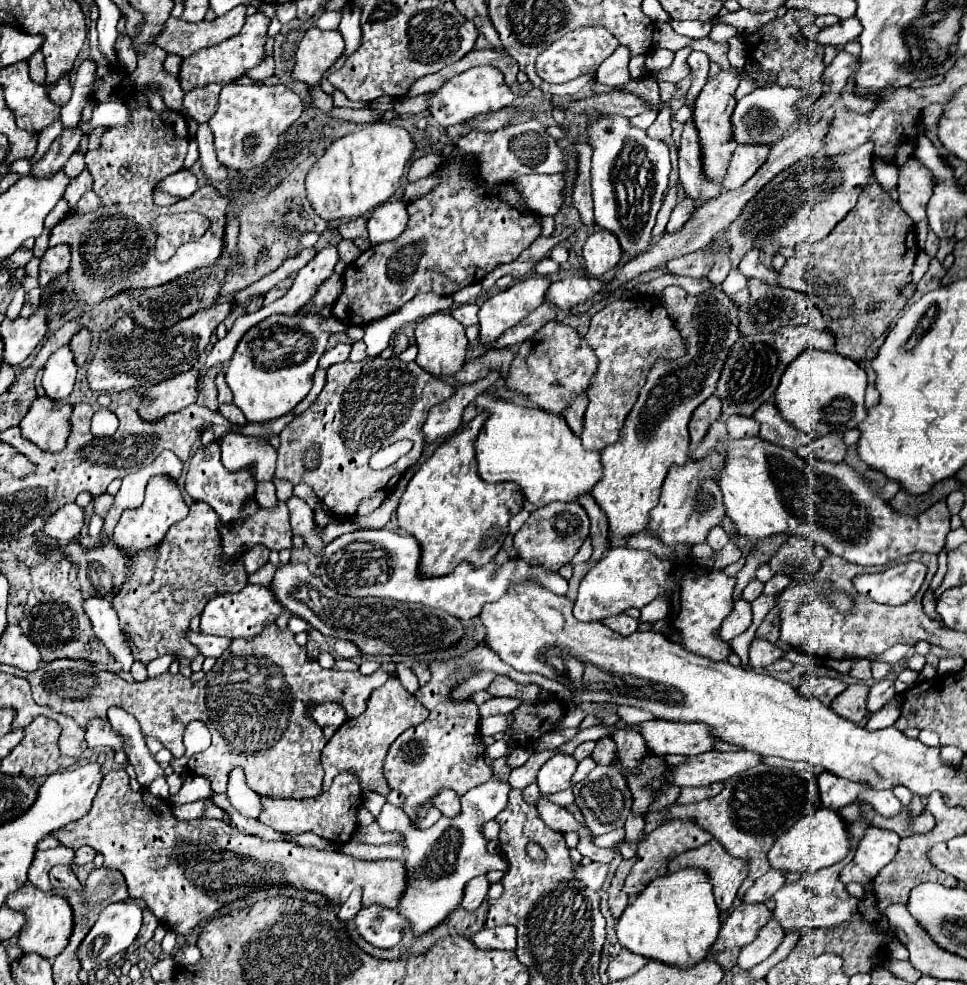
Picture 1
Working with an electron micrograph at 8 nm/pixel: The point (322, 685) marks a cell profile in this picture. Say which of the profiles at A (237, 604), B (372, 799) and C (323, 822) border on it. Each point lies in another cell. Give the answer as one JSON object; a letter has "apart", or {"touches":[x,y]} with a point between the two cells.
{"A":{"touches":[255,635]},"B":"apart","C":{"touches":[290,796]}}

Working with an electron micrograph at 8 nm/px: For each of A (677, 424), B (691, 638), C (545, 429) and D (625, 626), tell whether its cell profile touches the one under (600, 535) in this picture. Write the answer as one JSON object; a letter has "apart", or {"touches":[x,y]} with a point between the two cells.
{"A":{"touches":[605,516]},"B":{"touches":[603,556]},"C":{"touches":[582,496]},"D":"apart"}

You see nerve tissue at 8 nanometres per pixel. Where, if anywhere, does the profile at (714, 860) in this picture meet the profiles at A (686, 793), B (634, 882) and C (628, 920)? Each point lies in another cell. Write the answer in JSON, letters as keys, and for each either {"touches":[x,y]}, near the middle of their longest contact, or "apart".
{"A":"apart","B":{"touches":[685,851]},"C":{"touches":[708,879]}}

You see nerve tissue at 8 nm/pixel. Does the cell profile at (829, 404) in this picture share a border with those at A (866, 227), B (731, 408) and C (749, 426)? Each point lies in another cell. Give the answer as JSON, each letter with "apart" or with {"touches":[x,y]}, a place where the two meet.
{"A":{"touches":[846,355]},"B":{"touches":[793,360]},"C":"apart"}

